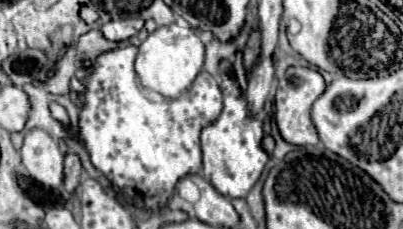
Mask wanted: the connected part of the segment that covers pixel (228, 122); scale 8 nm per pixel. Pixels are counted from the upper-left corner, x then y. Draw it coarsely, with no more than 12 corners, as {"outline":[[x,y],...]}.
{"outline":[[233,75],[201,131],[203,177],[245,197],[269,161],[263,121]]}

